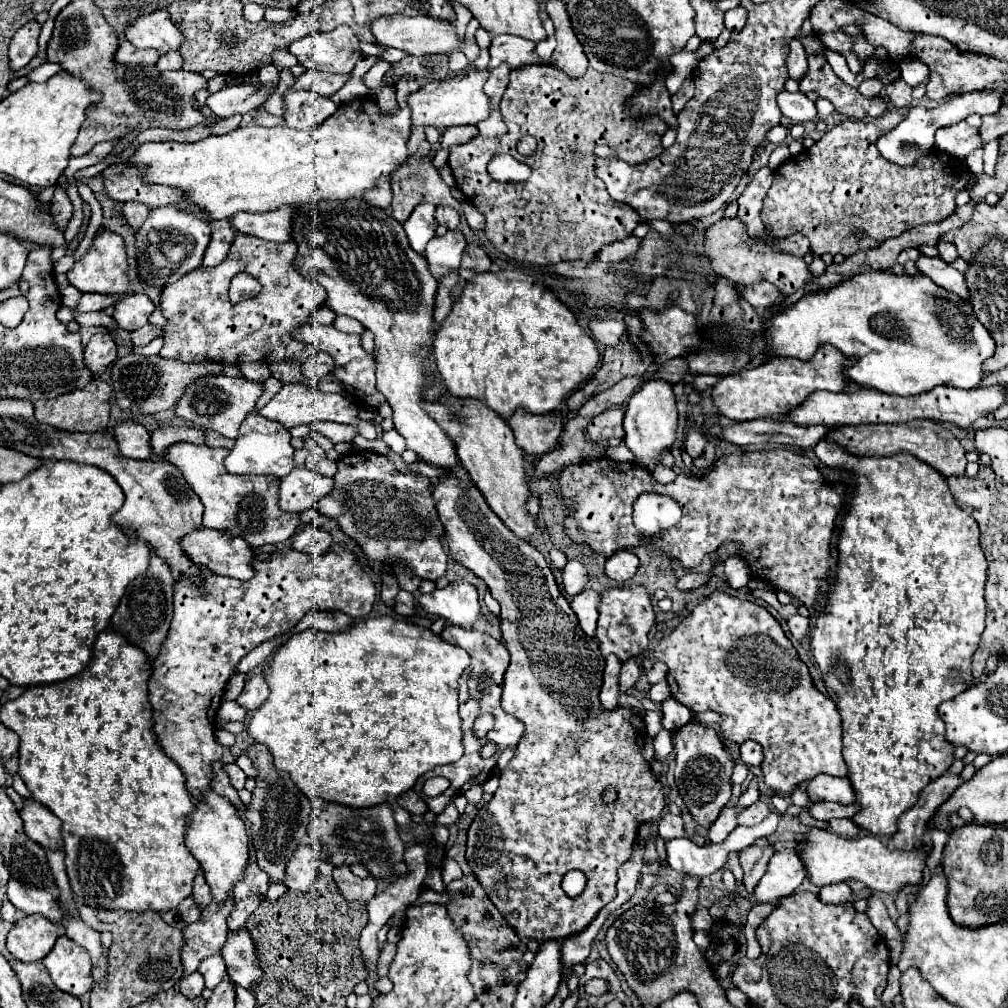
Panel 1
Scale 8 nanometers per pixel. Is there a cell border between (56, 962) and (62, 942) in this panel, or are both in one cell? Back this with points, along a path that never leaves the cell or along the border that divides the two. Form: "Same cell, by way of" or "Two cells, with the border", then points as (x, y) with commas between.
Same cell, by way of (58, 963), (62, 953)

